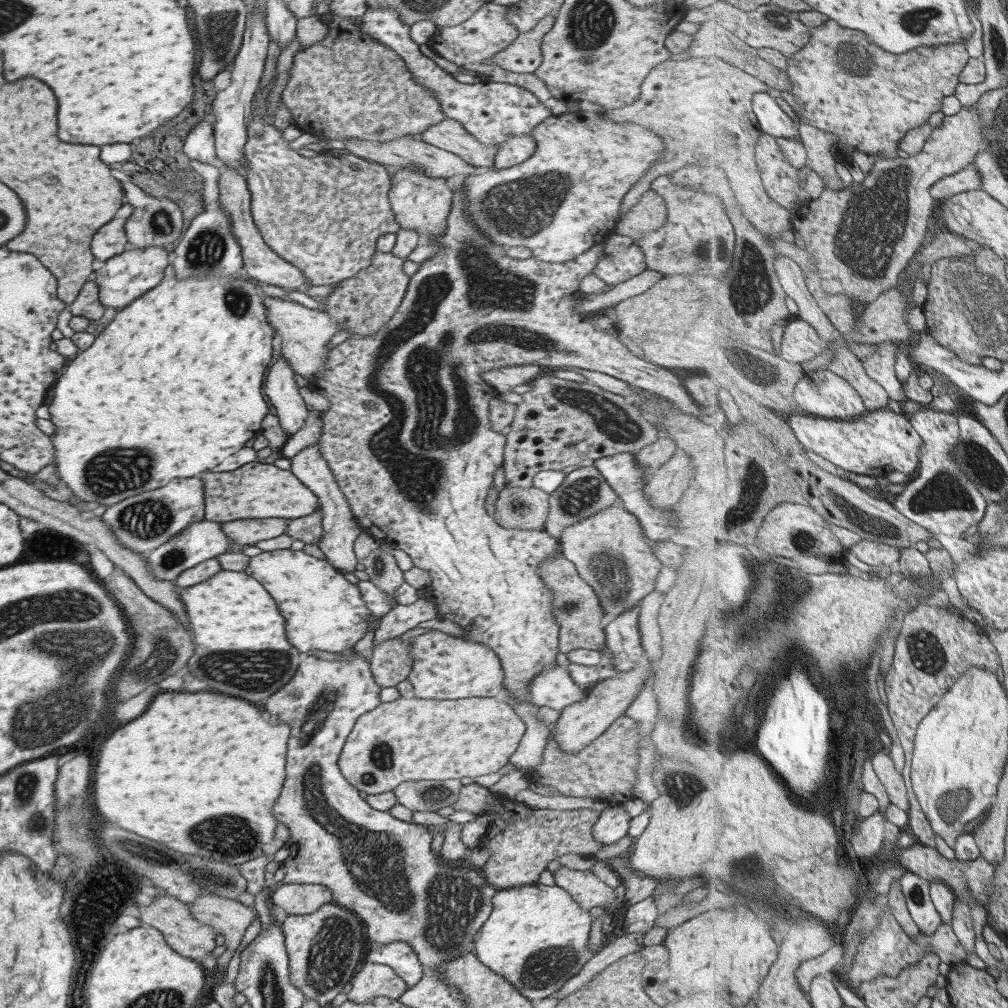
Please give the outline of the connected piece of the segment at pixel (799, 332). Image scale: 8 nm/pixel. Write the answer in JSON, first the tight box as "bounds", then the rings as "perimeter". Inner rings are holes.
{"bounds":[781,318,830,364],"perimeter":[[[800,318],[785,327],[781,356],[793,363],[801,364],[801,362],[812,361],[830,346],[822,340],[820,332],[810,322]]]}

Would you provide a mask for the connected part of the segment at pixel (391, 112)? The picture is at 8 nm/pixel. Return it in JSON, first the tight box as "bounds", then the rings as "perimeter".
{"bounds":[282,13,446,142],"perimeter":[[[334,13],[322,18],[328,27],[326,36],[312,44],[306,50],[298,50],[294,54],[292,67],[289,68],[289,78],[282,92],[282,101],[292,114],[291,120],[298,120],[302,124],[310,124],[316,120],[318,126],[297,126],[300,132],[314,133],[322,130],[320,126],[326,120],[328,138],[342,138],[354,136],[352,139],[373,140],[373,142],[391,142],[392,139],[406,135],[419,136],[430,126],[442,122],[446,113],[440,109],[438,97],[423,84],[415,81],[415,77],[406,66],[404,59],[388,46],[366,35],[361,28],[361,20],[347,20],[335,16]]]}

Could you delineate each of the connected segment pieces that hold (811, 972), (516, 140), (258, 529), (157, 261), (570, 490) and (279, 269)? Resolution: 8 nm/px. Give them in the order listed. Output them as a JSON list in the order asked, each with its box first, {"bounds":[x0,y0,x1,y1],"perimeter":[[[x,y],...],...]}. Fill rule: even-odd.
[{"bounds":[796,939,847,993],"perimeter":[[[843,939],[834,948],[830,948],[826,954],[802,962],[802,966],[800,966],[796,974],[798,974],[800,985],[806,993],[811,992],[812,980],[816,977],[834,973],[844,960],[846,948],[847,944]]]},{"bounds":[494,135,536,169],"perimeter":[[[510,135],[504,144],[497,147],[494,160],[496,169],[503,169],[519,165],[529,160],[535,152],[536,139],[530,135]]]},{"bounds":[223,518,289,545],"perimeter":[[[284,518],[234,520],[224,523],[223,530],[230,542],[255,545],[260,540],[270,540],[286,533],[289,520]]]},{"bounds":[92,247,168,307],"perimeter":[[[128,247],[122,254],[108,259],[101,269],[93,272],[92,280],[98,284],[100,303],[105,307],[126,307],[142,294],[160,284],[164,278],[166,266],[168,266],[168,251],[164,247]]]},{"bounds":[544,465,622,537],"perimeter":[[[594,465],[580,467],[567,475],[560,487],[549,496],[549,514],[544,524],[544,530],[550,537],[558,537],[580,520],[592,517],[595,512],[602,511],[610,506],[622,504],[618,494],[606,482],[600,471]]]},{"bounds":[216,165,311,293],"perimeter":[[[219,165],[220,177],[218,180],[219,200],[216,205],[222,207],[232,221],[232,232],[240,245],[242,245],[242,266],[247,270],[248,274],[260,282],[260,284],[271,284],[272,286],[283,287],[288,291],[299,291],[306,293],[311,286],[304,273],[285,261],[278,253],[274,252],[262,238],[258,227],[254,224],[253,216],[251,215],[251,192],[247,186],[247,180],[242,174],[238,173],[232,167]]]}]

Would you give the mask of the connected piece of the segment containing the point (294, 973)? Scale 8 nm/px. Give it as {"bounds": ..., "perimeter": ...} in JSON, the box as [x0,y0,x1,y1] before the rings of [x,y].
{"bounds":[284,902,365,1007],"perimeter":[[[334,902],[322,905],[312,914],[288,915],[284,920],[290,979],[307,1000],[314,999],[324,1007],[353,980],[354,970],[364,952],[365,925],[354,912]]]}

